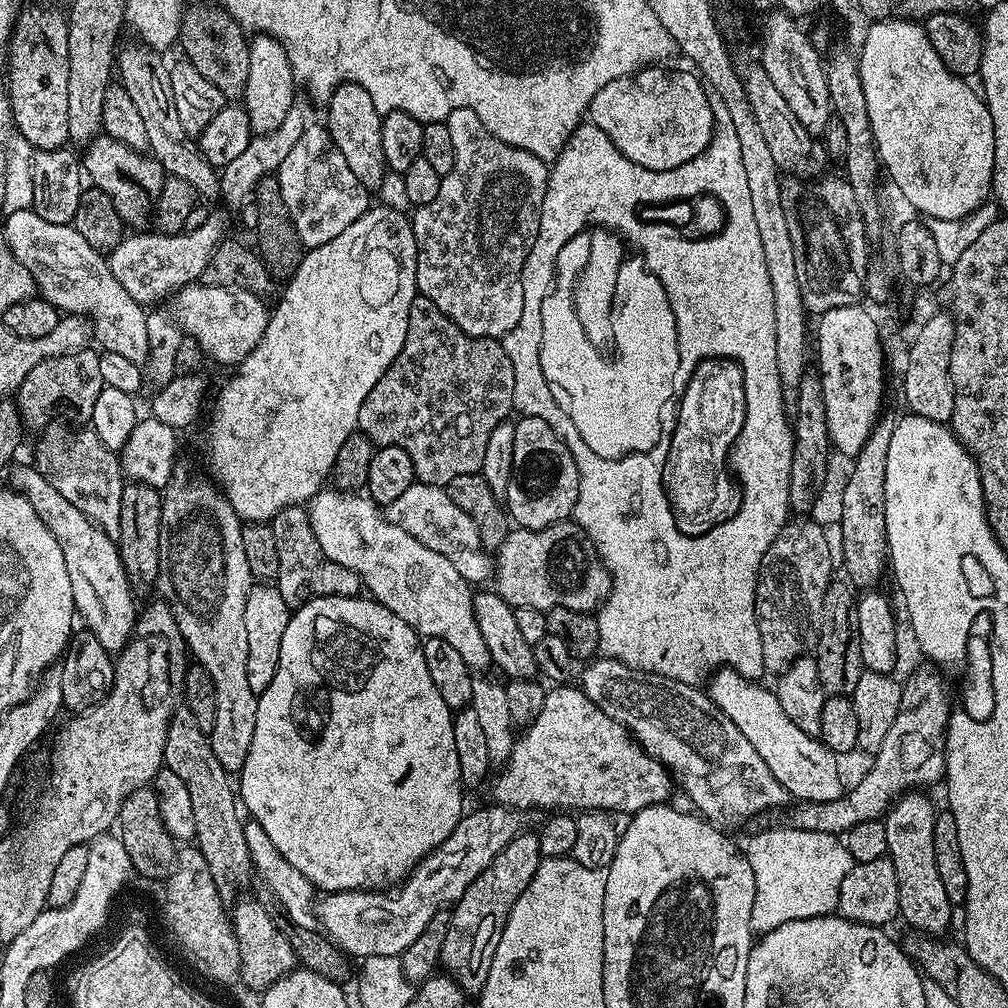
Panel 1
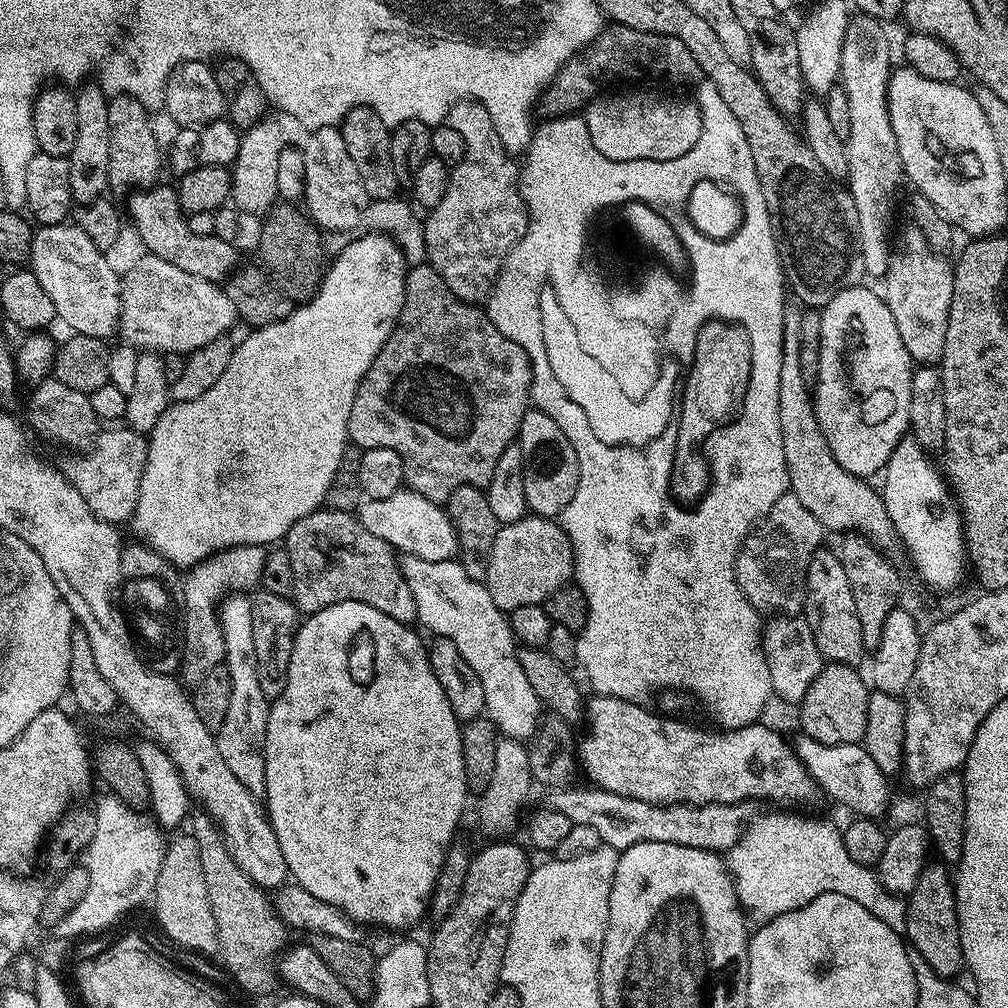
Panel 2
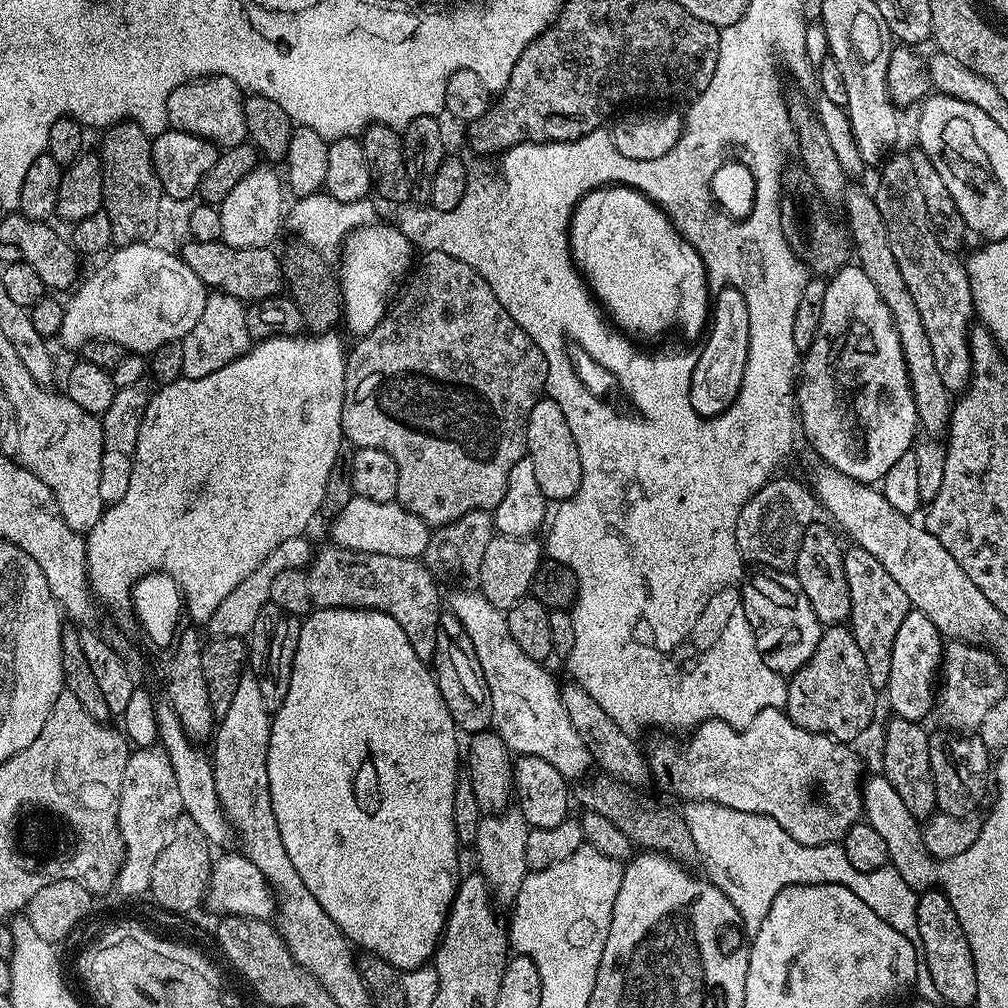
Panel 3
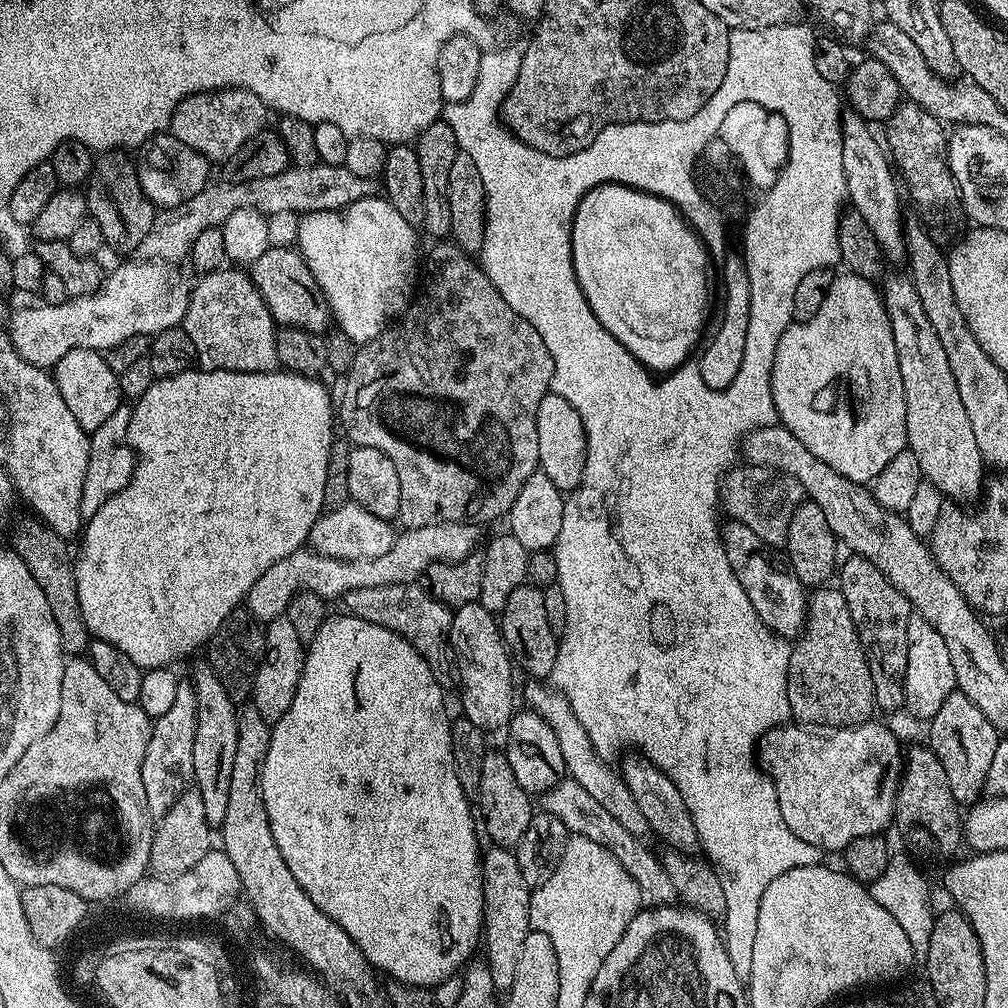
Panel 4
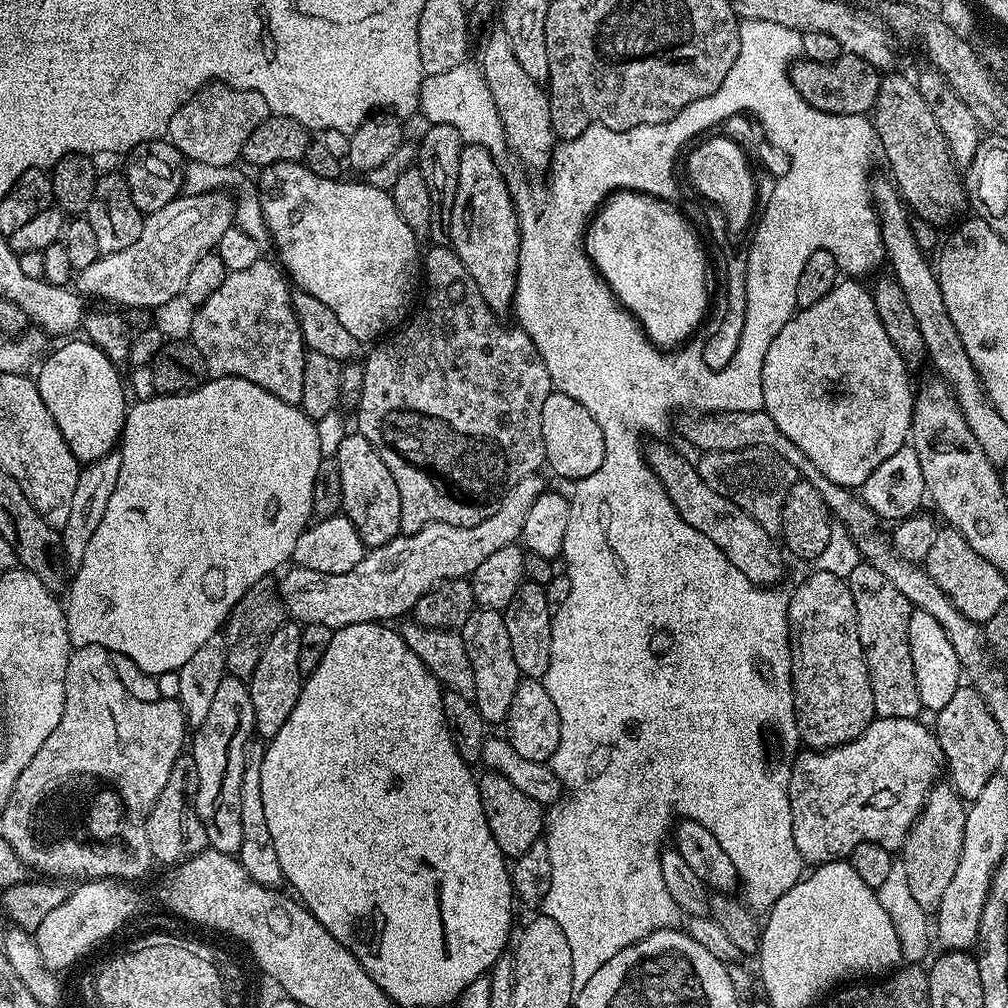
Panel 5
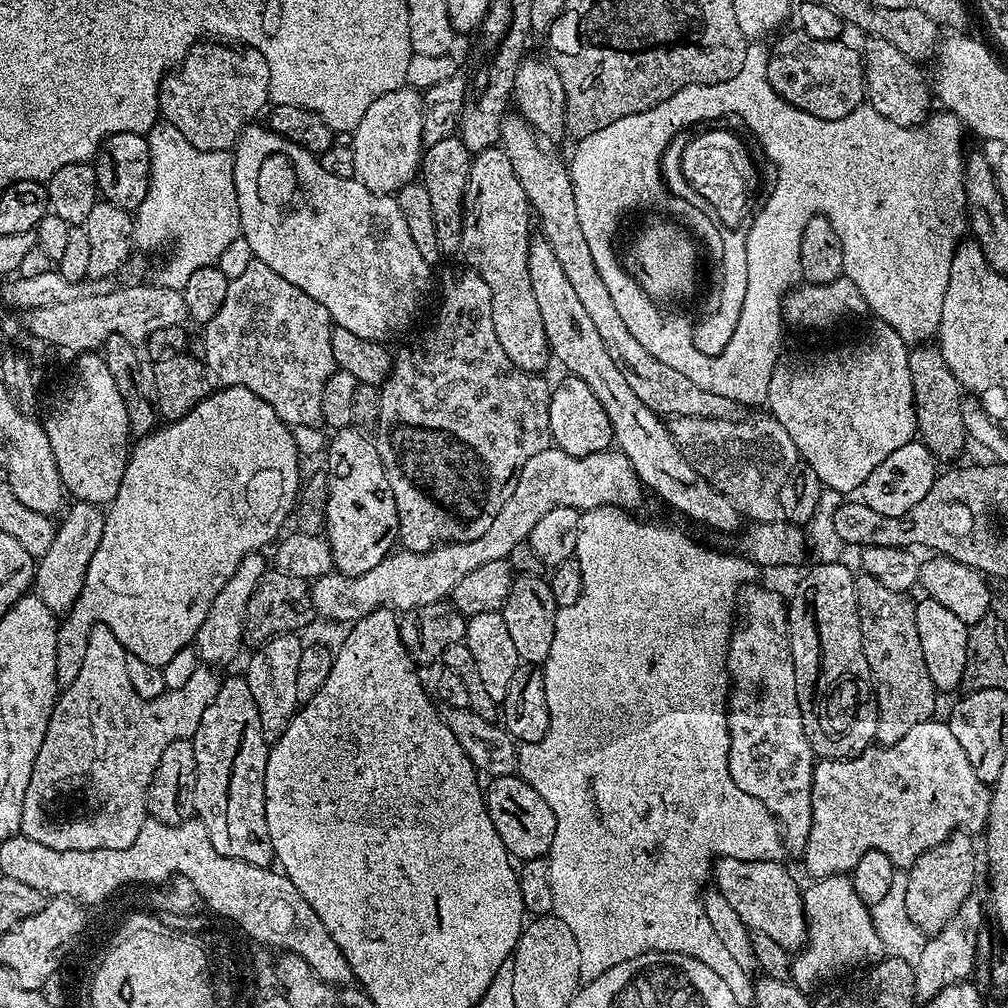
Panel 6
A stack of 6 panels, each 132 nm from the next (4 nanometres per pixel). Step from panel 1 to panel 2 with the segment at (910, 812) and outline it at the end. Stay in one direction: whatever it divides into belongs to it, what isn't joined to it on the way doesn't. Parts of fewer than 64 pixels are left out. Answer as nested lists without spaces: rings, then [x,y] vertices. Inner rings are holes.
[[[925,863],[918,882],[914,882],[914,890],[909,892],[906,897],[908,909],[906,910],[906,930],[903,935],[909,940],[907,943],[910,947],[918,950],[918,954],[922,954],[922,958],[926,958],[926,963],[929,964],[930,970],[934,970],[940,976],[956,978],[959,977],[959,972],[965,971],[966,968],[964,962],[964,941],[961,940],[960,931],[958,930],[956,886],[949,869],[943,863],[932,863]]]

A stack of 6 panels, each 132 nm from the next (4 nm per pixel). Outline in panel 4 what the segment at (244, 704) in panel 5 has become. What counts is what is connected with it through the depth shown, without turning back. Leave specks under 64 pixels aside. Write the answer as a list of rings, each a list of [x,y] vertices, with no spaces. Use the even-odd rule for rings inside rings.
[[[200,662],[200,665],[193,670],[190,683],[194,691],[196,691],[196,729],[194,730],[194,770],[192,771],[192,775],[195,787],[199,788],[202,794],[202,807],[206,809],[206,822],[210,826],[220,826],[223,825],[226,818],[227,799],[230,798],[230,770],[234,766],[234,746],[238,744],[238,704],[234,697],[226,690],[224,683],[212,673],[207,663]]]

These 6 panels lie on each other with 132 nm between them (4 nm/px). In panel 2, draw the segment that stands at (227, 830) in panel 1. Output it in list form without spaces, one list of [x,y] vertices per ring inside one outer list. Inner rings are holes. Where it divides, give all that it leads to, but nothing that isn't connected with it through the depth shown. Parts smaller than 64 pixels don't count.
[[[196,810],[190,816],[190,835],[198,842],[198,858],[202,858],[202,878],[206,878],[206,894],[218,926],[219,955],[224,956],[223,967],[237,980],[239,987],[253,988],[253,997],[260,998],[278,984],[278,957],[286,947],[284,939],[290,935],[269,893],[254,883],[230,858],[219,828],[207,812]]]

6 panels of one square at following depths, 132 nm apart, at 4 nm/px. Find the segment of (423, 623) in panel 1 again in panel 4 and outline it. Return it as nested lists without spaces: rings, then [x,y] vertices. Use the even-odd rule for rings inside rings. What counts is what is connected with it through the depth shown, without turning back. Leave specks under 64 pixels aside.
[[[532,682],[532,685],[525,690],[524,696],[528,699],[527,707],[531,711],[537,712],[542,718],[546,718],[546,722],[550,722],[550,726],[558,738],[558,746],[562,746],[562,758],[567,775],[574,782],[578,782],[595,801],[599,801],[599,804],[603,805],[608,813],[614,814],[618,821],[630,830],[630,834],[641,838],[647,837],[650,829],[646,817],[642,815],[642,809],[638,807],[638,802],[634,802],[634,796],[630,794],[619,771],[615,767],[610,768],[607,765],[609,763],[596,753],[590,742],[590,736],[578,722],[578,718],[574,718],[574,712],[570,710],[566,698],[551,687],[543,688],[540,684],[543,683]]]

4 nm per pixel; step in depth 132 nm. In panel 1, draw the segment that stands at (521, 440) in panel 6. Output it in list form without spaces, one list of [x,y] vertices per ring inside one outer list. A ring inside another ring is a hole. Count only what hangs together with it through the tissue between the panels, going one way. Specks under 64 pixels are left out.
[[[418,294],[410,306],[406,342],[402,342],[402,350],[398,350],[398,358],[394,358],[394,362],[390,362],[386,374],[382,374],[382,378],[378,378],[374,390],[370,390],[370,394],[366,394],[366,402],[362,402],[358,428],[366,438],[372,440],[373,445],[381,448],[398,446],[402,450],[406,450],[406,454],[410,454],[410,462],[414,462],[414,474],[419,483],[447,486],[451,480],[458,478],[458,474],[479,473],[482,458],[486,458],[486,441],[490,439],[494,426],[498,426],[503,420],[509,419],[513,412],[514,366],[510,366],[510,354],[506,354],[503,343],[500,340],[467,336],[449,316],[442,314],[442,310],[438,310],[438,306],[434,306],[434,302],[430,302],[430,298]]]

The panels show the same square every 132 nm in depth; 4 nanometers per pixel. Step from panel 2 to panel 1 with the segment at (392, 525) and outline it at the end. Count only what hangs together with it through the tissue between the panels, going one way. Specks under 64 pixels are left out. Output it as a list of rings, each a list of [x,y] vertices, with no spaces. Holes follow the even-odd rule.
[[[421,484],[410,486],[395,502],[390,502],[382,512],[394,526],[402,526],[406,534],[414,534],[422,546],[430,546],[430,550],[438,550],[462,574],[469,585],[480,586],[483,580],[491,581],[494,576],[494,556],[482,546],[482,538],[478,538],[478,526],[448,497],[447,491],[438,484]]]

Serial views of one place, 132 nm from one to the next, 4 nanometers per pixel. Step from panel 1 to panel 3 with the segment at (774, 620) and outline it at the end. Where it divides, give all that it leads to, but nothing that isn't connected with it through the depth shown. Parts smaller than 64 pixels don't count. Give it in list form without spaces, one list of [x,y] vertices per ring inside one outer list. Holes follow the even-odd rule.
[[[773,478],[742,506],[736,523],[736,544],[749,565],[764,570],[792,570],[796,567],[802,534],[817,519],[818,501],[811,487],[796,480]]]

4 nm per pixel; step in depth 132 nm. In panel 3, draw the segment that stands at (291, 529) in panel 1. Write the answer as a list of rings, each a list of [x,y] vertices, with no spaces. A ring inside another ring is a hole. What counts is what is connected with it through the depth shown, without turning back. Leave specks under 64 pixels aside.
[[[328,542],[325,548],[317,547],[307,569],[310,584],[310,598],[317,609],[321,608],[368,608],[372,612],[385,612],[406,630],[406,638],[414,646],[414,654],[425,662],[431,661],[436,653],[438,626],[442,617],[442,596],[436,589],[437,577],[424,563],[423,559],[398,558],[390,554],[366,554],[355,552],[349,548],[341,548],[335,543]]]

